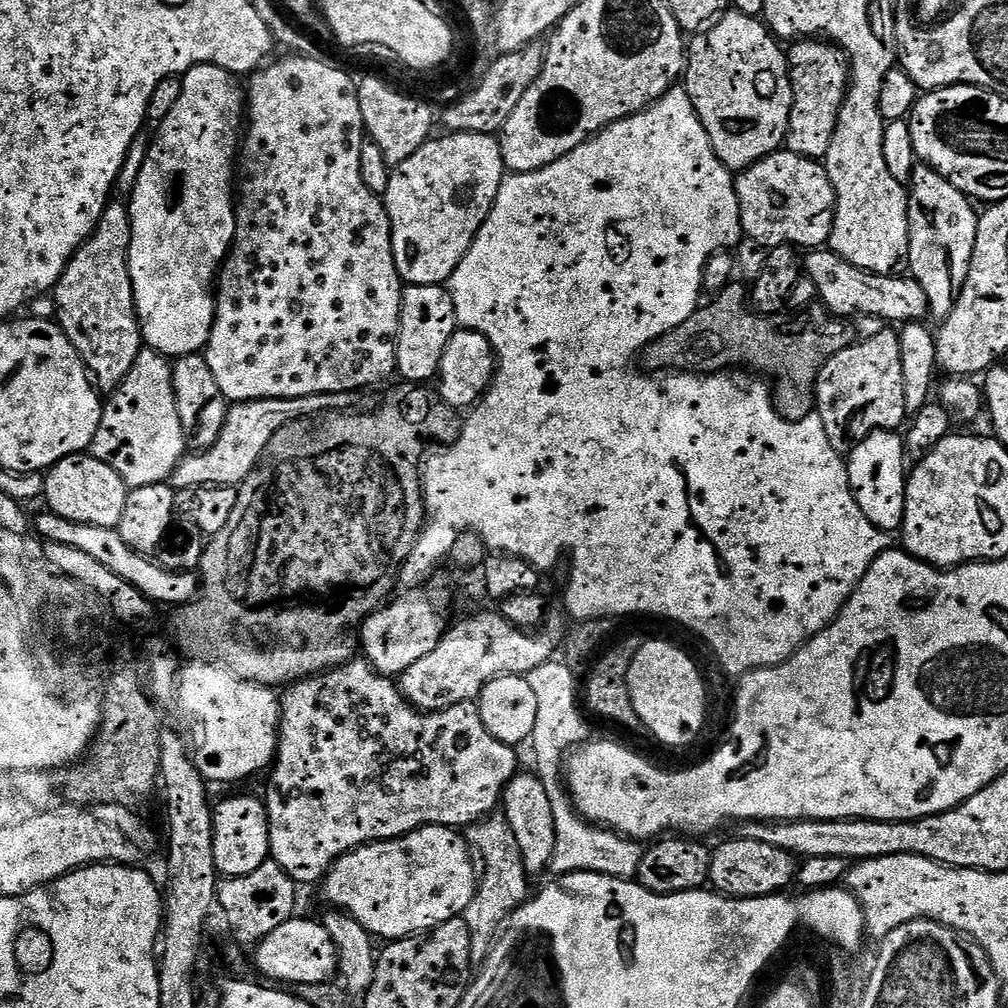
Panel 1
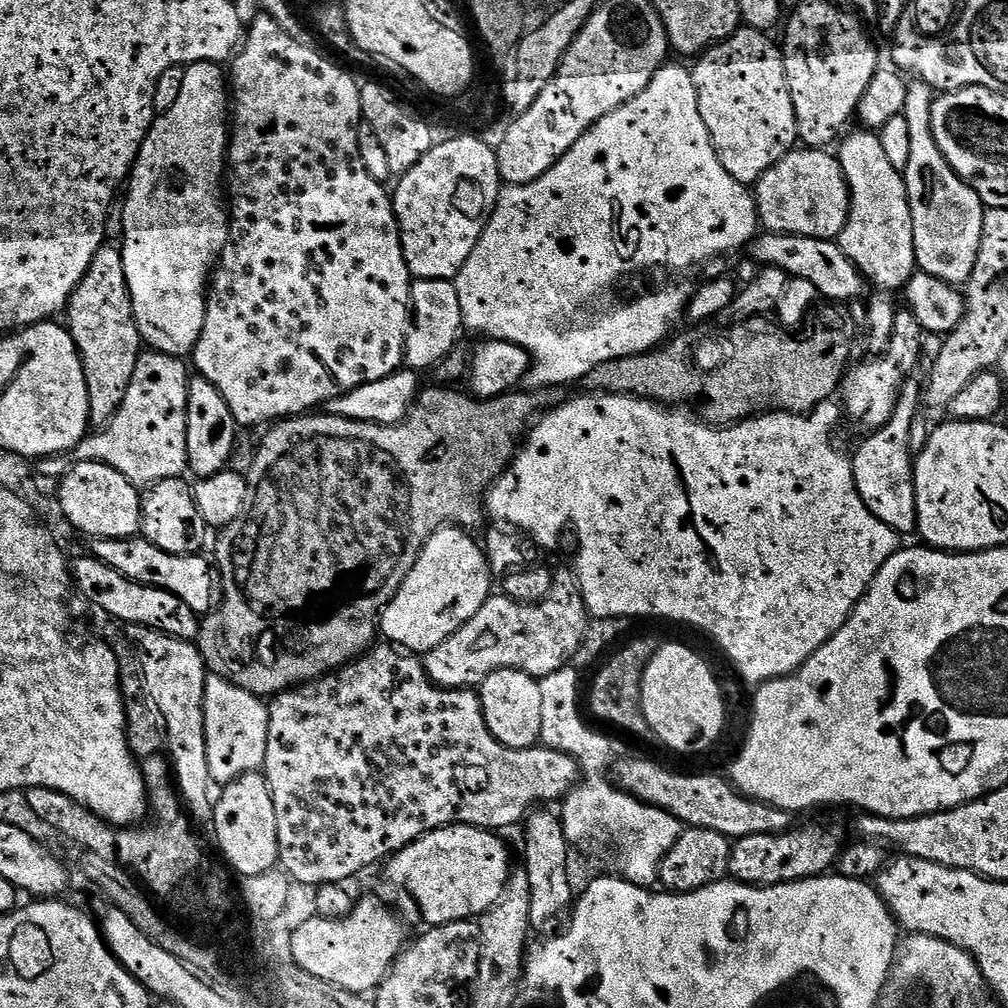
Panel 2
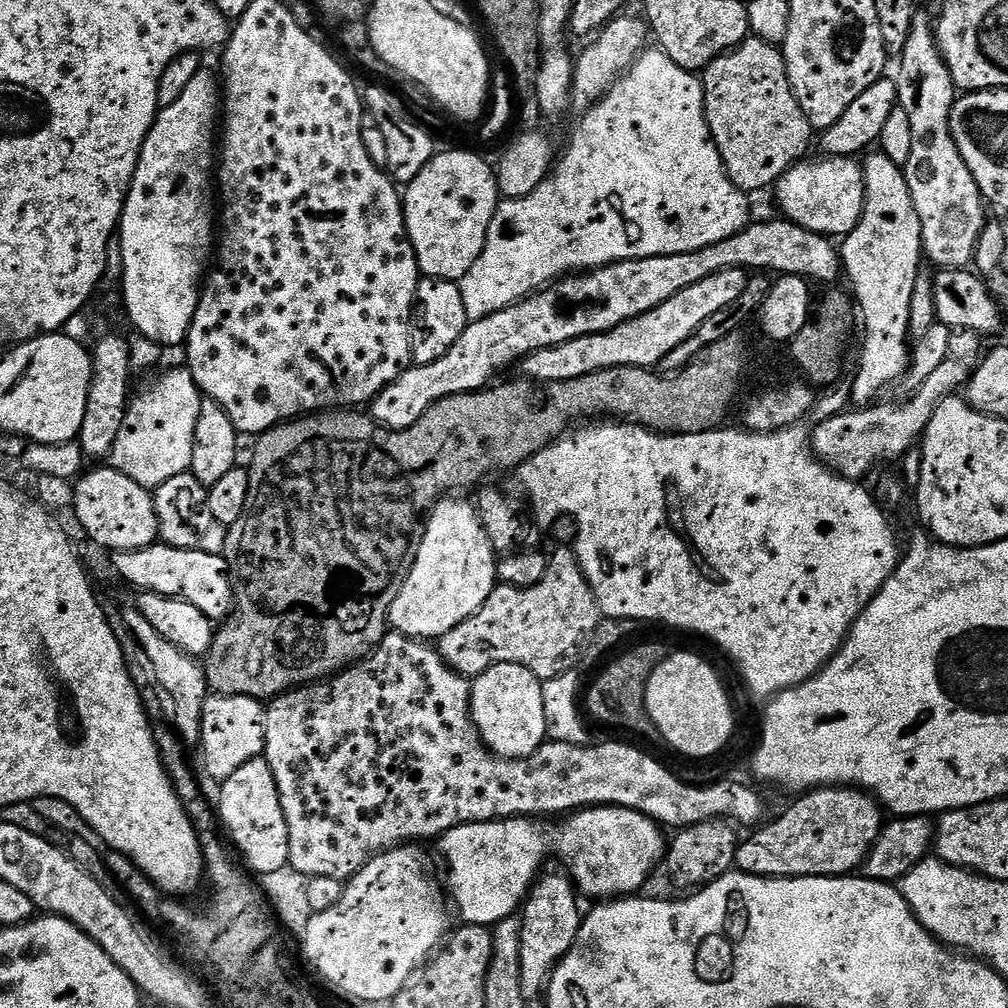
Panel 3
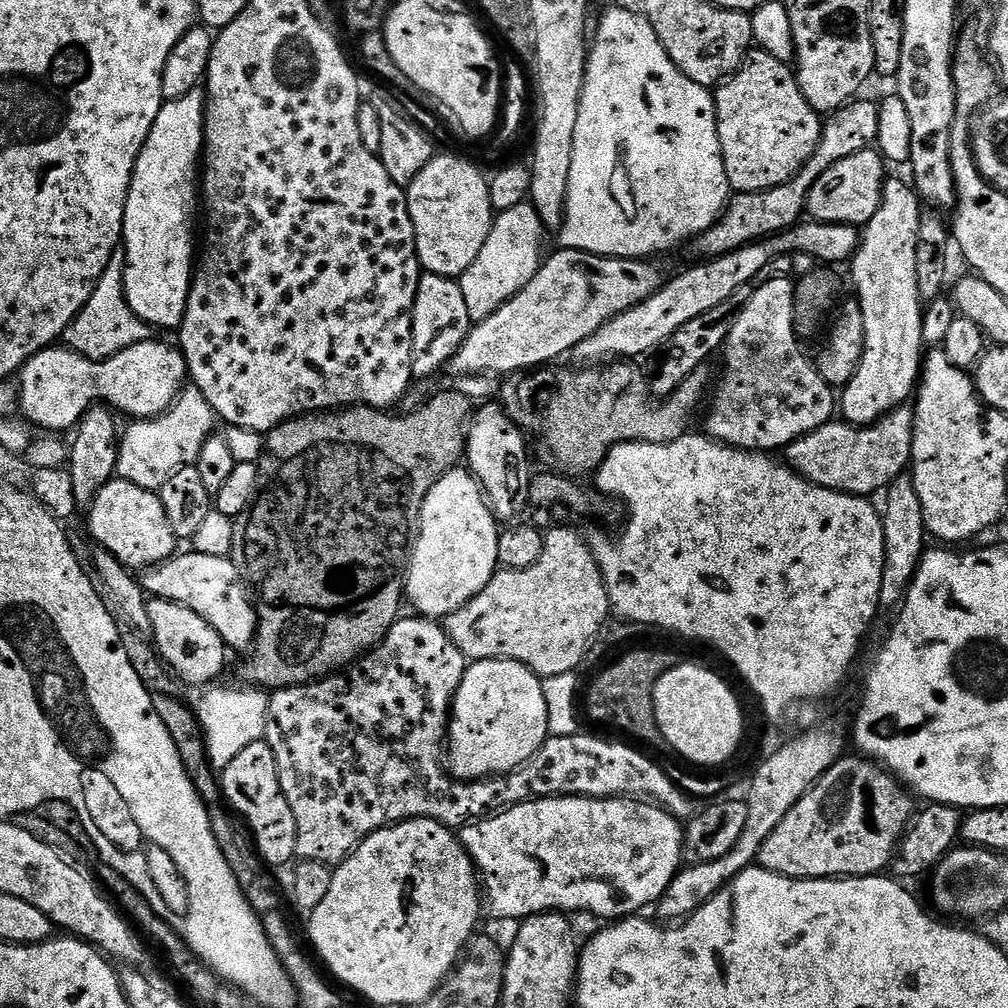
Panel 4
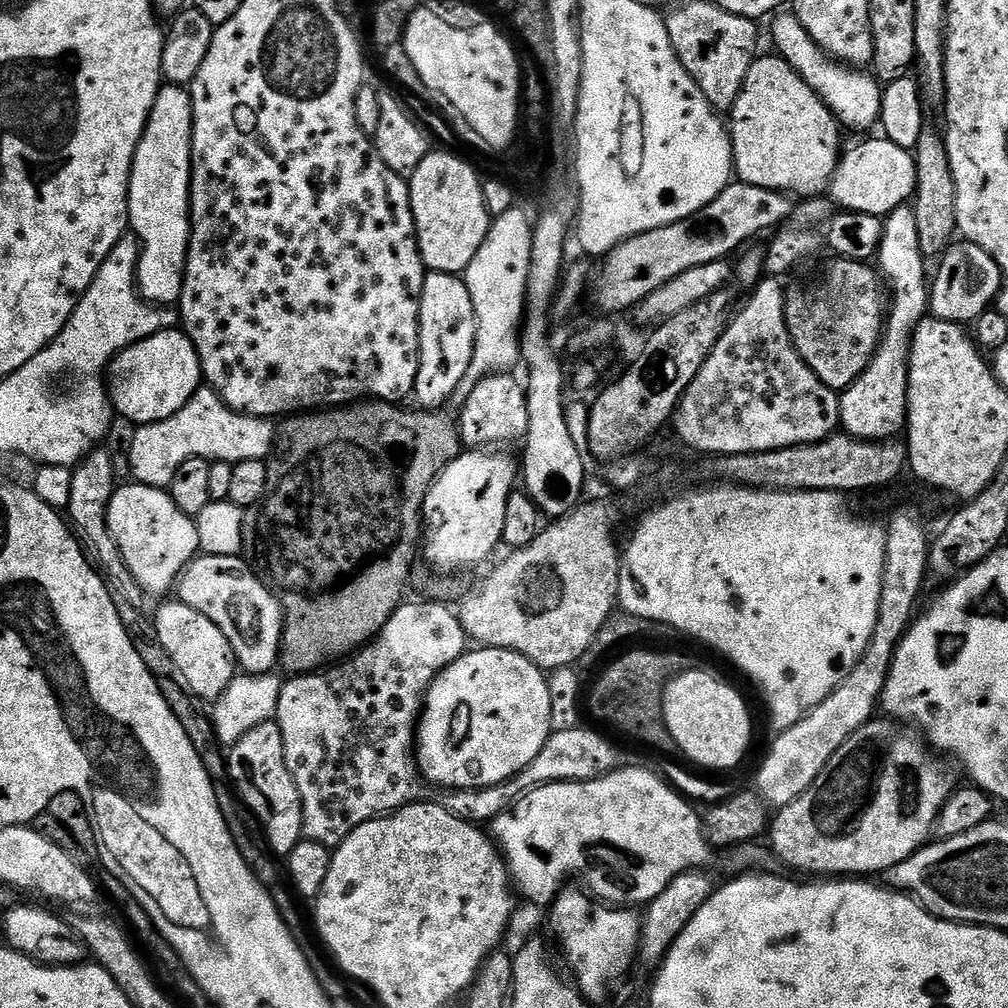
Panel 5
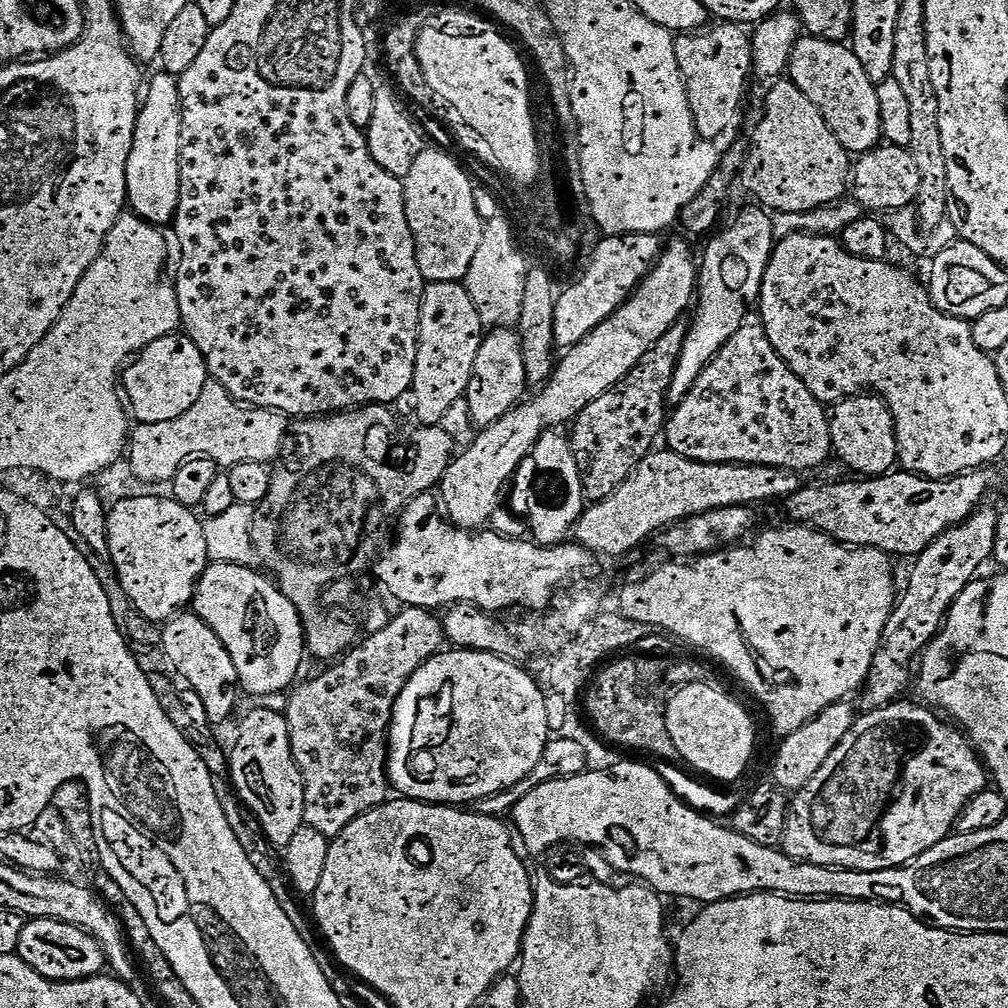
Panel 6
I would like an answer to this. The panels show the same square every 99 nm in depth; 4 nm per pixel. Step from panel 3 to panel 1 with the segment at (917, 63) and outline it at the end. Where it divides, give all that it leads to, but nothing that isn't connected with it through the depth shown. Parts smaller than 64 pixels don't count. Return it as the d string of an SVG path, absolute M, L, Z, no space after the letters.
M917 163L916 169L912 171L910 181L910 200L918 211L924 215L924 220L928 223L928 228L919 228L913 226L910 230L910 242L908 243L907 267L910 269L910 275L926 290L928 298L928 307L931 315L937 318L949 316L954 310L956 299L962 294L962 290L968 281L970 266L972 265L972 255L976 245L976 235L978 234L978 212L974 207L973 201L964 193L960 192L942 174L938 174L929 168L927 164Z

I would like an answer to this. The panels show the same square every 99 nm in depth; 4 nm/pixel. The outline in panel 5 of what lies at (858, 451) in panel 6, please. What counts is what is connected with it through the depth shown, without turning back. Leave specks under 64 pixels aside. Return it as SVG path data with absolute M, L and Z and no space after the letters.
M911 207L895 208L883 221L879 252L874 260L886 285L890 307L880 342L866 370L849 388L839 393L840 428L855 440L888 442L905 431L908 422L908 357L912 332L929 311L930 284L924 281L926 258L918 246L918 228Z

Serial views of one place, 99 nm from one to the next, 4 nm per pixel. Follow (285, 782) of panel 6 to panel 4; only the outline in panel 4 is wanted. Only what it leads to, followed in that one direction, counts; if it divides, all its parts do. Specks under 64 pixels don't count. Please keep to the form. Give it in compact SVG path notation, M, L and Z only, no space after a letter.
M266 742L246 746L222 769L222 787L225 800L239 813L252 832L252 839L255 840L265 865L291 865L297 859L298 826L294 826L294 810L290 810L290 802L286 802L282 794L278 766L274 762L274 750L270 750Z

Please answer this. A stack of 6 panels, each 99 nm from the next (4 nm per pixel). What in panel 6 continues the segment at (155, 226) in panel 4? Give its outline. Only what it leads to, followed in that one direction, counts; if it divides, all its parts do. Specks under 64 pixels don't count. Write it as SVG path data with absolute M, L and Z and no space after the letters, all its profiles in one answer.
M156 70L152 77L147 77L146 91L142 96L140 113L136 115L134 138L130 146L130 158L126 158L127 203L131 211L138 213L152 224L167 225L175 217L178 198L180 197L180 139L182 138L182 108L178 79L173 73Z

